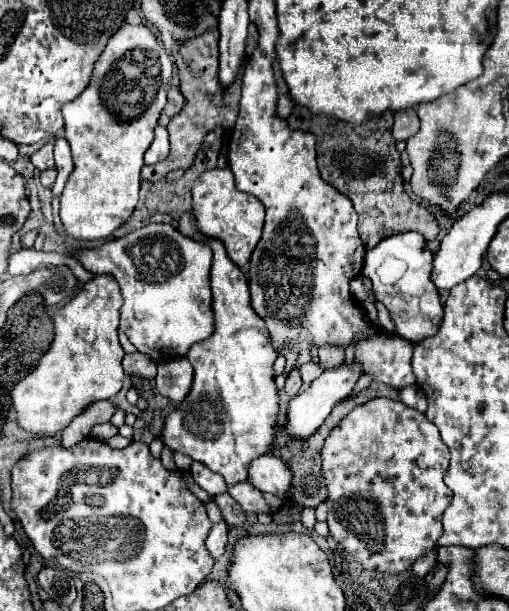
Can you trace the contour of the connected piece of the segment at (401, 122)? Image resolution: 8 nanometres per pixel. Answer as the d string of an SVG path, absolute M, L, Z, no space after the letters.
M406 109L406 111L398 111L394 113L394 139L396 141L406 141L408 137L412 137L418 129L418 117L416 117L416 109Z

